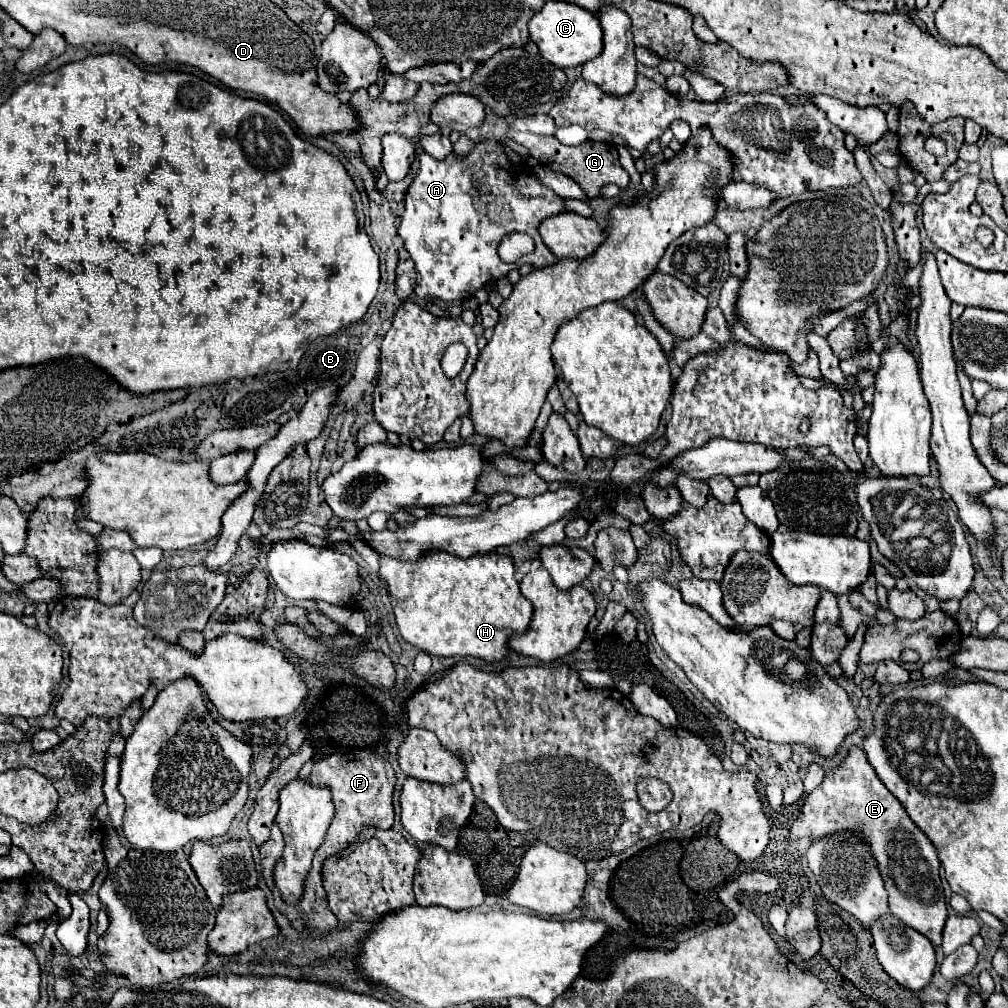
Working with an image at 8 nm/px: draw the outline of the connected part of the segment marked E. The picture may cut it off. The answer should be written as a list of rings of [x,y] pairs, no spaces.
[[[851,746],[845,760],[827,772],[819,788],[803,798],[795,820],[785,820],[771,834],[773,852],[783,860],[785,870],[809,870],[809,846],[823,842],[825,834],[853,830],[867,844],[885,888],[893,888],[893,896],[905,900],[909,924],[923,924],[923,934],[935,944],[941,944],[941,930],[947,920],[943,886],[939,878],[939,856],[931,840],[911,822],[901,802],[885,788],[861,748]]]

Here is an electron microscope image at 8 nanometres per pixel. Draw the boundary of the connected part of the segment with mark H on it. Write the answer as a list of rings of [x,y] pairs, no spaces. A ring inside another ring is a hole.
[[[429,550],[413,562],[379,554],[379,566],[403,640],[431,656],[475,656],[497,662],[509,652],[507,638],[531,622],[533,606],[519,592],[511,556],[487,552],[461,558]]]

